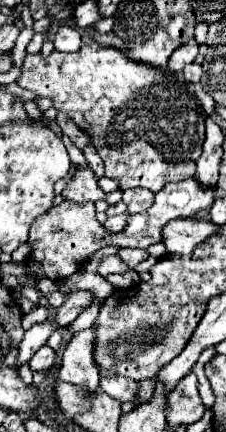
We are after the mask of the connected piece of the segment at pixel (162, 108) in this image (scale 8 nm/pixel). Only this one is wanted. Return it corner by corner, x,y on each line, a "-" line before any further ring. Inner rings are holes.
84,35
82,41
92,41
92,45
82,45
76,53
52,51
48,57
26,55
18,85
40,97
50,97
58,111
64,111
90,135
92,145
104,161
104,175
118,181
120,191
146,187
148,191
158,193
170,181
194,177
196,159
200,157
204,143
204,111
194,93
194,85
186,85
180,77
168,77
162,69
138,65
118,49
100,45
90,35

